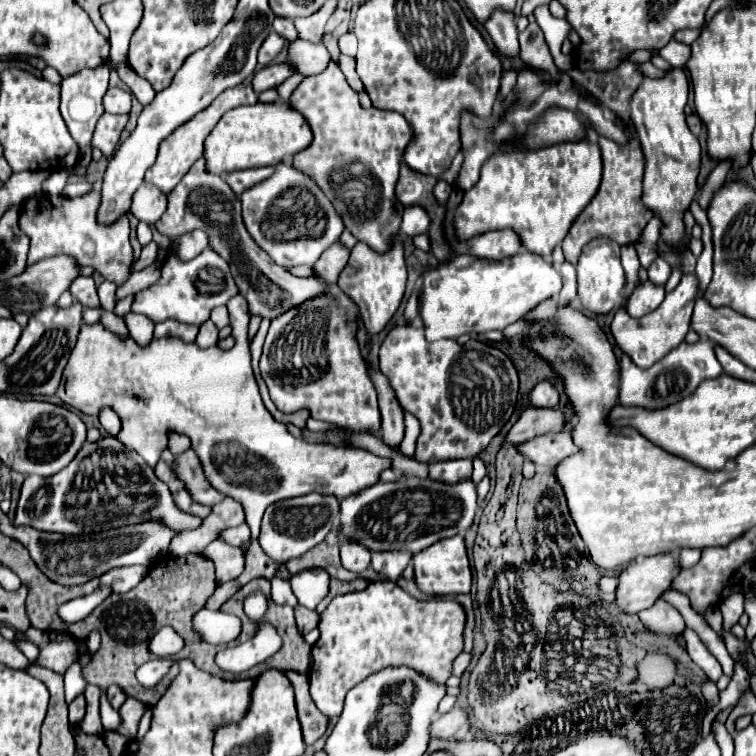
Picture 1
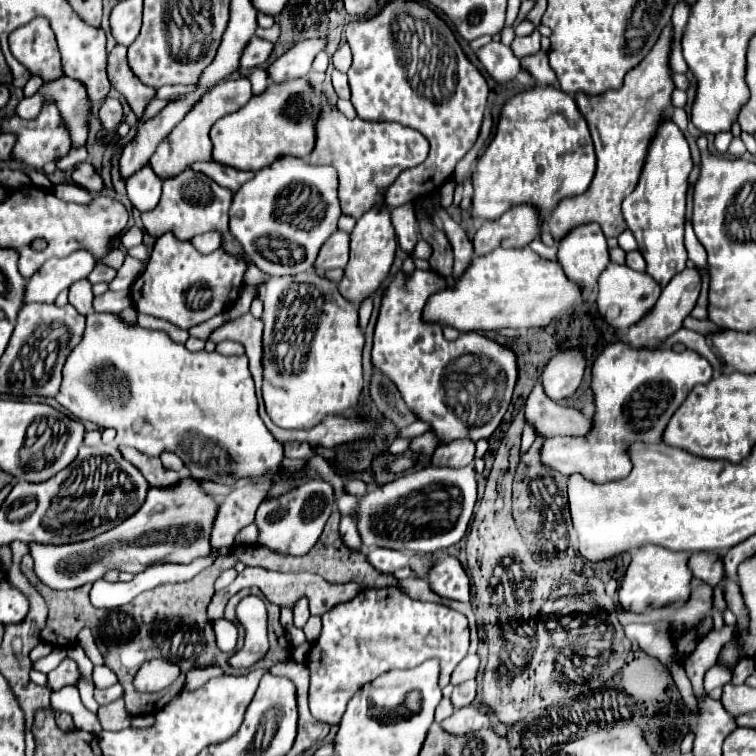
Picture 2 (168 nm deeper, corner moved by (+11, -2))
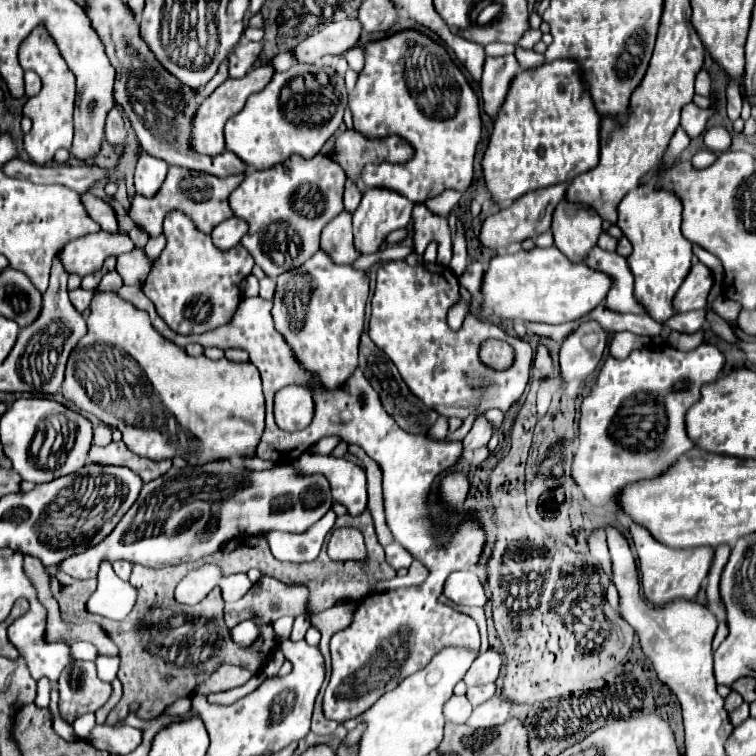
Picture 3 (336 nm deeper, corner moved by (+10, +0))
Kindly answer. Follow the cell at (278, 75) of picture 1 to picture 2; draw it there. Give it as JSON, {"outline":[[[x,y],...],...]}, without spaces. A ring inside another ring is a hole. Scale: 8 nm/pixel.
{"outline":[[[307,39],[295,43],[283,57],[267,67],[267,75],[273,83],[287,83],[305,77],[311,71],[313,57],[325,47],[325,39]]]}

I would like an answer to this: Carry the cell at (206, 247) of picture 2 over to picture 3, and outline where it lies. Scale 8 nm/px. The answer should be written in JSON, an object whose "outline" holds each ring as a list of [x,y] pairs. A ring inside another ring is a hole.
{"outline":[[[232,217],[222,221],[214,231],[212,231],[212,241],[214,245],[222,249],[230,249],[240,243],[240,239],[248,233],[248,223],[242,221],[240,217]]]}

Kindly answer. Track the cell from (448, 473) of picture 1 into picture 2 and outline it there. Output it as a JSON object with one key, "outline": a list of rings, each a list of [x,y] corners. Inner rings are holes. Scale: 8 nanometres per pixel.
{"outline":[[[459,439],[447,445],[439,445],[431,457],[433,467],[467,467],[473,461],[475,453],[475,443],[471,439]]]}

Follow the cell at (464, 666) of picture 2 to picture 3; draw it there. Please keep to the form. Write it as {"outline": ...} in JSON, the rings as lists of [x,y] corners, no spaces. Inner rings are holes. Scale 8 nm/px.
{"outline":[[[488,649],[486,653],[480,653],[478,659],[474,661],[474,665],[470,667],[470,671],[464,677],[464,683],[468,687],[472,685],[486,685],[486,683],[496,683],[500,669],[502,669],[504,661],[500,657],[500,653],[496,653],[494,649]],[[496,677],[496,679],[492,679]]]}

